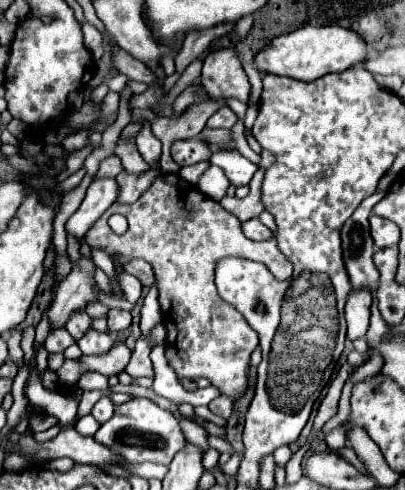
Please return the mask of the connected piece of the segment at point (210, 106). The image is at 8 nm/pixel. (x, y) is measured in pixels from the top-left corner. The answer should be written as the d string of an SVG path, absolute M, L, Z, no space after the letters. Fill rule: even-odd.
M215 100L199 102L199 104L193 104L179 118L157 117L151 110L146 109L132 110L131 115L133 117L141 117L150 122L153 134L162 142L162 153L160 156L161 174L177 173L179 171L180 167L171 158L171 144L175 140L187 140L187 138L197 136L217 108L221 108L221 102L215 102Z

